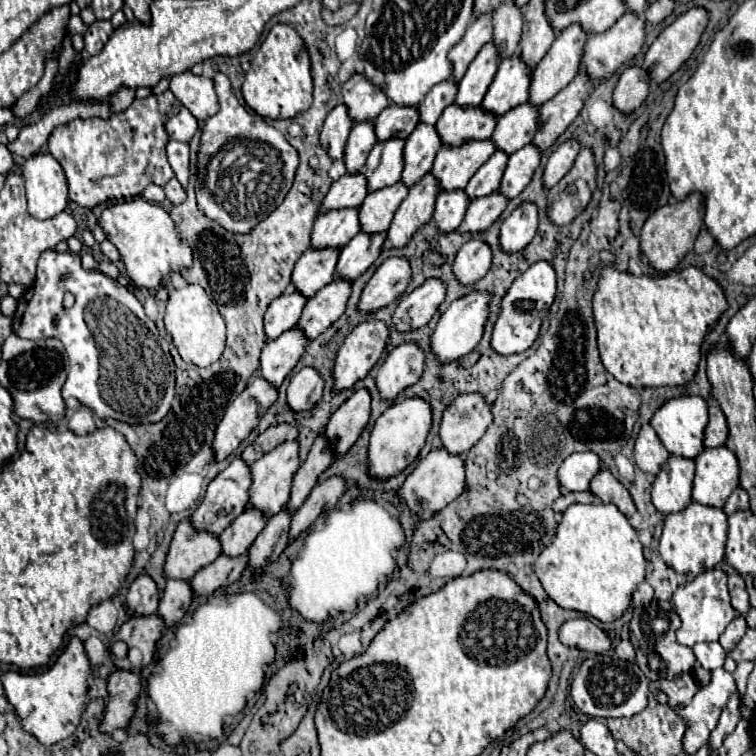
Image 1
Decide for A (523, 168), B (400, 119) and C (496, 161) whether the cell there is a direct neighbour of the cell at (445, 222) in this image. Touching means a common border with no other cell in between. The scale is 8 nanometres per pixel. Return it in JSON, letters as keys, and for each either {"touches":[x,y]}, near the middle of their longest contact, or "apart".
{"A":"apart","B":"apart","C":{"touches":[467,194]}}

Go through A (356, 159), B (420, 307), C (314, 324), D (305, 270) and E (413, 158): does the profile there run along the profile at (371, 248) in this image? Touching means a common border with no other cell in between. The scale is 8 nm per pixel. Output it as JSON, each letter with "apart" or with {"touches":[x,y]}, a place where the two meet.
{"A":"apart","B":"apart","C":{"touches":[344,278]},"D":{"touches":[337,262]},"E":"apart"}

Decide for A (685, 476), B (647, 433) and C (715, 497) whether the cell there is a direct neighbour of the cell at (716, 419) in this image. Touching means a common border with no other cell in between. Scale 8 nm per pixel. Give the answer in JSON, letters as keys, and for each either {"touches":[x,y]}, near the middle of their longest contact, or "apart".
{"A":"apart","B":"apart","C":{"touches":[715,447]}}

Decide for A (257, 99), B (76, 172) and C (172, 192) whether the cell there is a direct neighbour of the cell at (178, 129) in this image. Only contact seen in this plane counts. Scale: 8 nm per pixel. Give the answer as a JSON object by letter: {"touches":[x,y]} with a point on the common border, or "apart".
{"A":"apart","B":{"touches":[167,119]},"C":"apart"}

